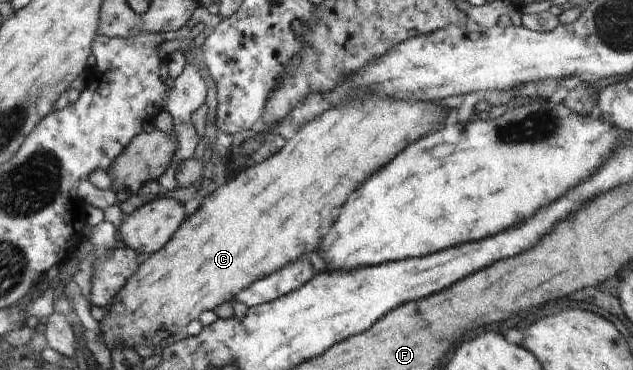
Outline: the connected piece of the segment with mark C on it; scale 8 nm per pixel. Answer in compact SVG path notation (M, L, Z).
M372 94L350 102L346 100L344 106L332 107L316 120L302 125L278 154L242 170L233 180L209 194L206 202L187 217L163 248L139 264L99 322L102 342L110 350L118 346L122 349L138 345L156 347L160 336L170 338L179 331L186 331L190 321L198 319L204 311L214 311L221 304L231 302L258 279L298 261L302 254L318 250L322 236L338 218L346 198L374 172L391 162L400 150L448 124L452 110L436 100L396 100Z

